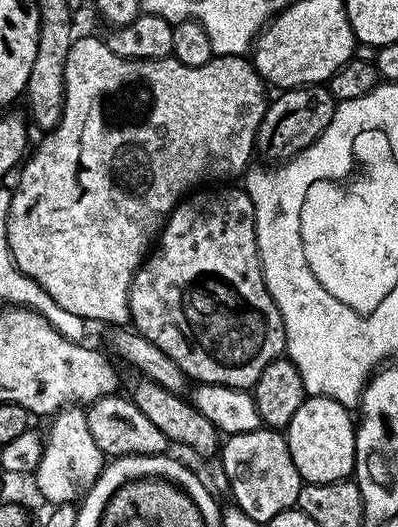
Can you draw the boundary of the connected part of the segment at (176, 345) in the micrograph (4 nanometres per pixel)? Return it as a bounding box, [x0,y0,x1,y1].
[127,185,287,389]

